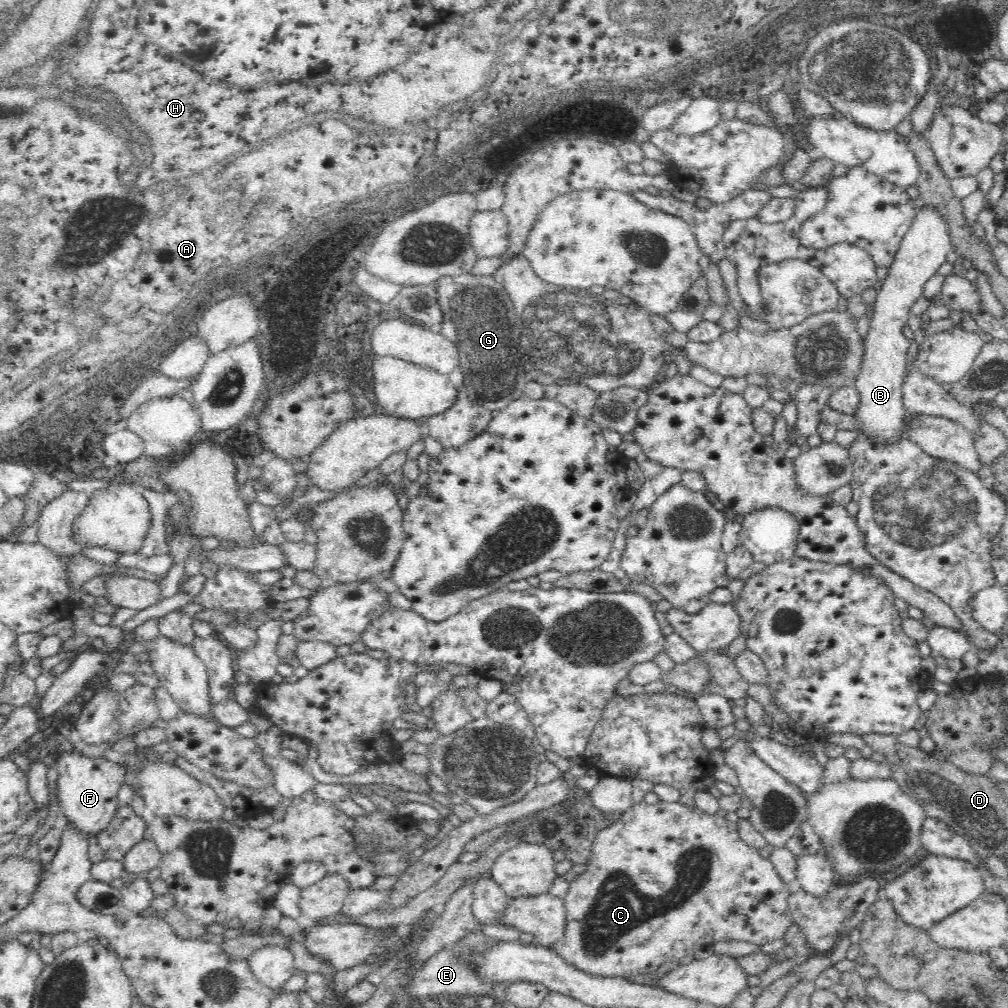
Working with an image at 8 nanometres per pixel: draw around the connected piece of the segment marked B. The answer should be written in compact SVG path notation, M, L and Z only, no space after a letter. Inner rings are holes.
M926 205L917 214L910 226L909 232L904 236L893 264L889 267L888 277L883 280L883 285L877 293L873 306L873 316L870 329L865 340L865 353L863 354L861 369L855 380L855 387L860 395L858 410L854 417L860 423L860 432L882 443L896 443L904 438L903 420L908 412L905 410L902 398L902 384L906 375L908 363L908 347L911 344L904 334L906 323L910 318L910 307L922 296L924 284L930 277L937 274L937 270L946 262L948 253L952 251L952 240L948 231L946 219L936 211L936 207Z

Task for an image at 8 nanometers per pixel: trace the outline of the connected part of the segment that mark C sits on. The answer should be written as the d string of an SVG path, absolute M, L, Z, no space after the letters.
M660 800L657 804L647 804L644 801L641 804L633 804L630 809L621 814L621 818L615 824L602 828L598 832L598 836L592 844L592 856L586 862L586 866L587 869L578 875L574 882L570 883L564 898L566 932L564 932L562 940L558 940L551 950L562 956L566 963L591 975L630 978L630 976L639 974L650 974L666 962L679 962L686 956L694 955L696 949L712 946L715 942L737 940L738 942L751 942L762 947L772 940L782 938L784 932L788 932L788 928L792 924L791 910L789 909L791 893L770 858L762 857L755 848L742 840L736 823L717 815L708 815L696 807L682 805L679 802L664 803Z

